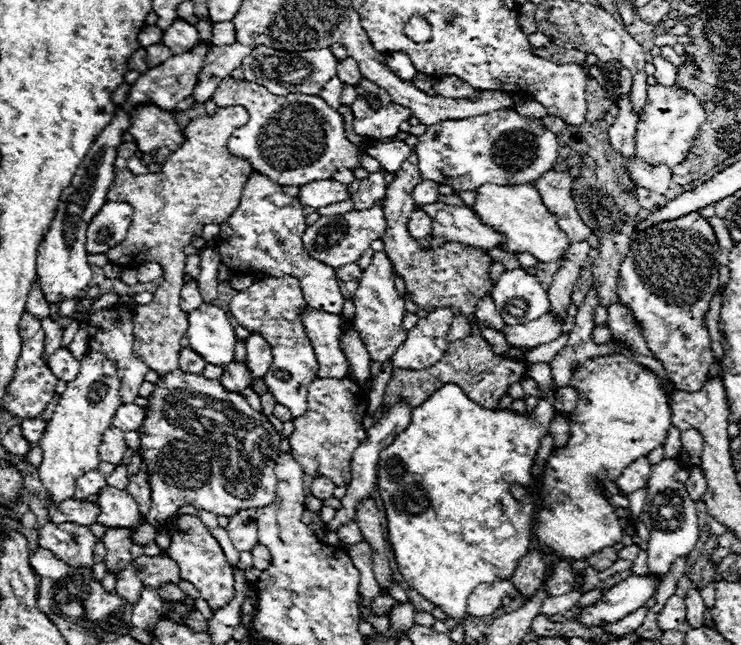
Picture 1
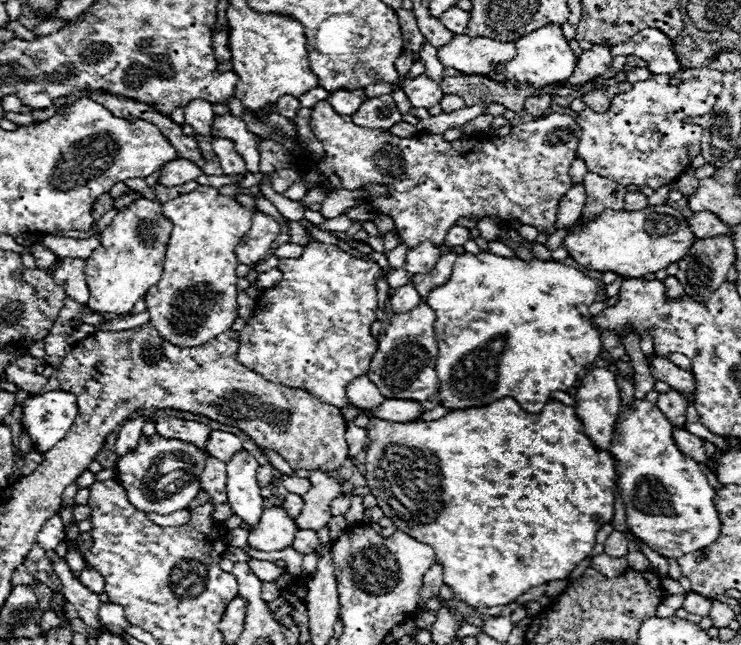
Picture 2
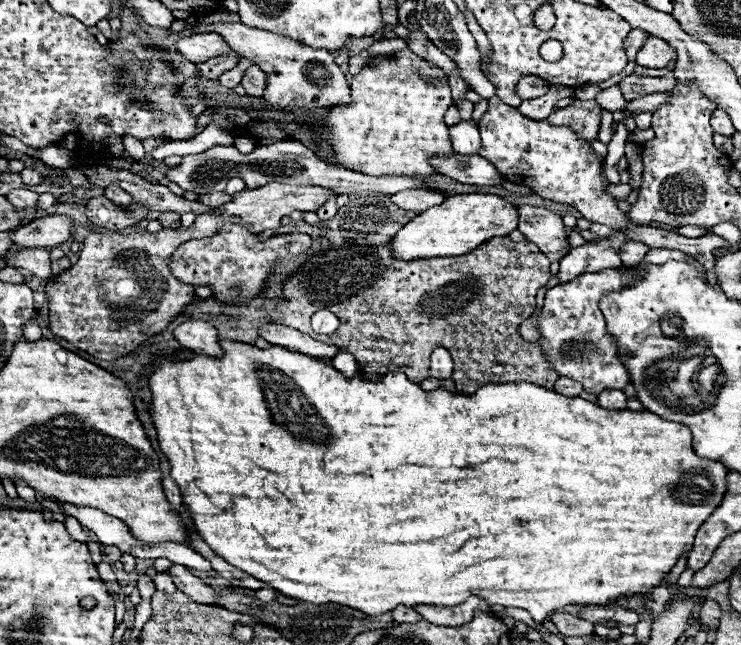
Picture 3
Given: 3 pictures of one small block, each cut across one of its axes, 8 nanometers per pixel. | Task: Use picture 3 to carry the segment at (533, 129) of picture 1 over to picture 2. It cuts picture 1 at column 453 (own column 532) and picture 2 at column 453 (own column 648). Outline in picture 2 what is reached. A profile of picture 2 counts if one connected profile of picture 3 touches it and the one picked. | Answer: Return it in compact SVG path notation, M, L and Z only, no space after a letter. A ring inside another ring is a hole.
M452 226L450 232L446 234L444 246L450 246L450 248L454 248L454 246L462 246L466 240L470 240L470 232L468 232L468 228L464 228L464 226Z

